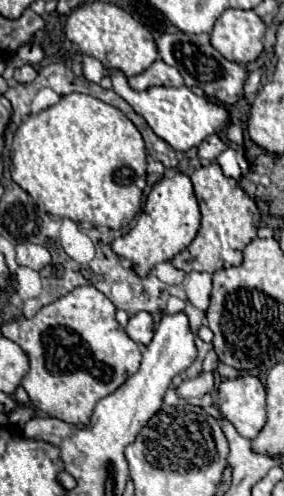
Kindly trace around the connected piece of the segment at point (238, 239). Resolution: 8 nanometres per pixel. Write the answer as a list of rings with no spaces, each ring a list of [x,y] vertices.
[[[211,162],[209,166],[201,166],[191,174],[193,190],[201,208],[201,228],[195,236],[195,240],[188,248],[177,254],[171,263],[174,267],[185,272],[217,272],[227,266],[239,266],[243,262],[243,248],[257,238],[257,228],[261,222],[261,210],[257,202],[247,196],[247,192],[239,186],[237,180],[227,178],[221,172],[221,166],[217,162]]]

